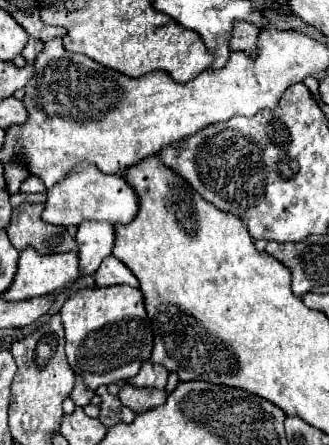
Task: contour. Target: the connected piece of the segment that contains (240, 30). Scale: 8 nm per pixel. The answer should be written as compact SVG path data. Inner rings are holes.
M234 20L234 28L232 28L232 36L230 36L230 50L240 50L250 58L258 56L258 46L256 46L256 38L262 30L246 20Z

